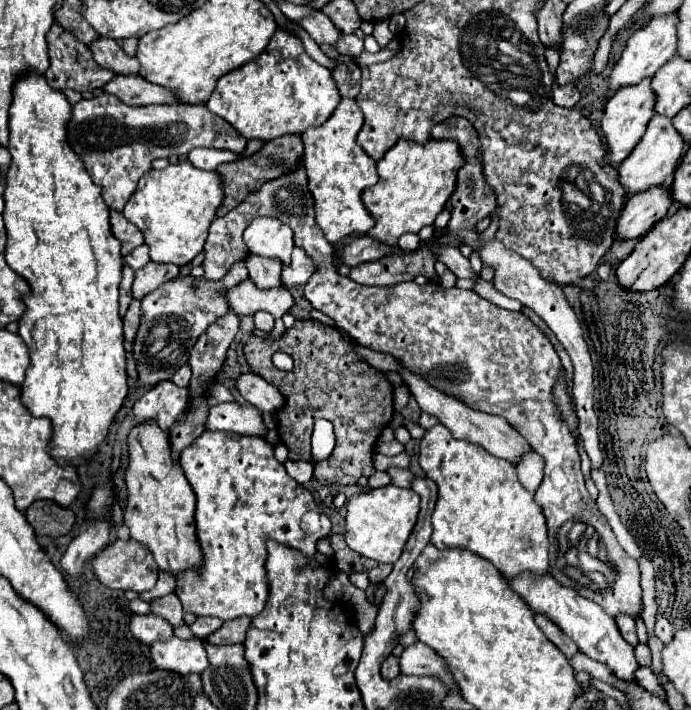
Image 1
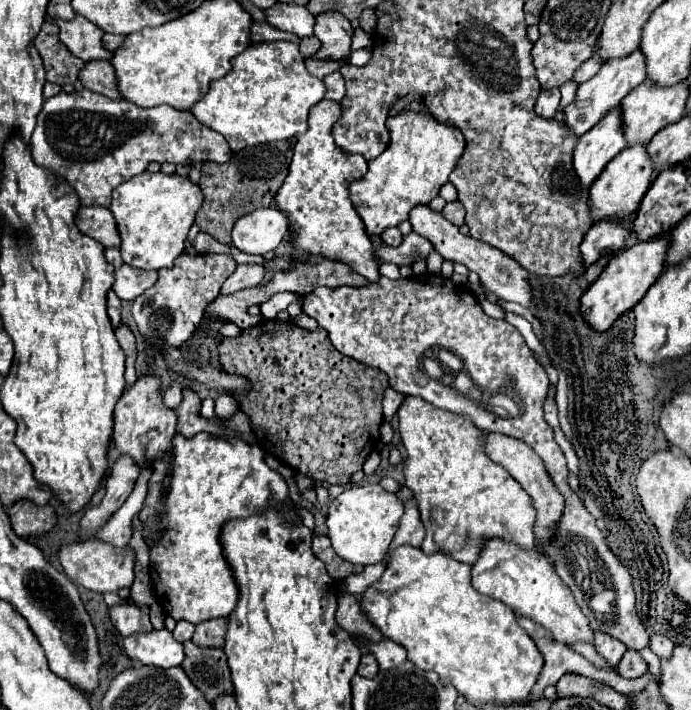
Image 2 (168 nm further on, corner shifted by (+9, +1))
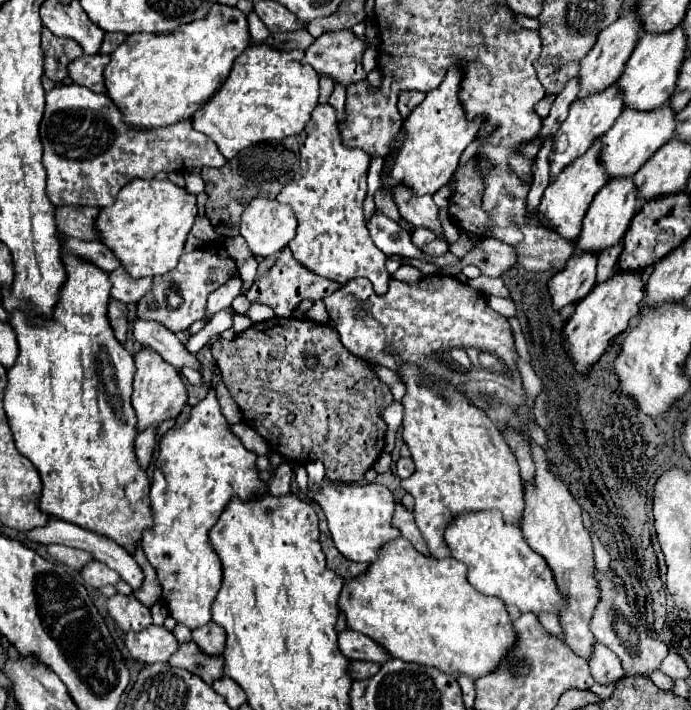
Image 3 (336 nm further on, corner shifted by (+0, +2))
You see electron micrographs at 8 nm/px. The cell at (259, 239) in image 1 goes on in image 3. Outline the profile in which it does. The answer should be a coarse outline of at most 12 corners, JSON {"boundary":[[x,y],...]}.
{"boundary":[[257,196],[239,232],[257,256],[279,254],[295,236],[287,204]]}

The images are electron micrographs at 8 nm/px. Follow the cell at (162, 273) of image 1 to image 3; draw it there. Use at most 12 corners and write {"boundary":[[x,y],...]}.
{"boundary":[[111,272],[111,298],[131,304],[151,290],[151,278]]}

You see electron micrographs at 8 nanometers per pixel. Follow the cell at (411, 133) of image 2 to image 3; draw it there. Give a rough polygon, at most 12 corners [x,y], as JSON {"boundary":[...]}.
{"boundary":[[463,68],[403,122],[383,190],[445,186],[483,118],[459,100]]}

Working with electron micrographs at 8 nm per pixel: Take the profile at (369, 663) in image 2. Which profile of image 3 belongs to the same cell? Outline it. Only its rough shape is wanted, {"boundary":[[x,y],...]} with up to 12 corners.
{"boundary":[[377,662],[349,664],[351,680],[367,680],[379,672]]}

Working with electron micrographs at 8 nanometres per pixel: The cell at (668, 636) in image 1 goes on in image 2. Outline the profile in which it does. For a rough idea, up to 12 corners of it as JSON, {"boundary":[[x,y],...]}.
{"boundary":[[650,635],[650,649],[670,657],[674,643],[664,635]]}

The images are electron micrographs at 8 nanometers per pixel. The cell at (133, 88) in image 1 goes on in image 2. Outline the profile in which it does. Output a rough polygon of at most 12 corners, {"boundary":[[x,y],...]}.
{"boundary":[[90,61],[80,83],[104,97],[122,99],[110,61]]}

